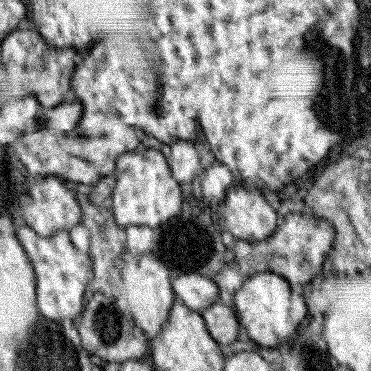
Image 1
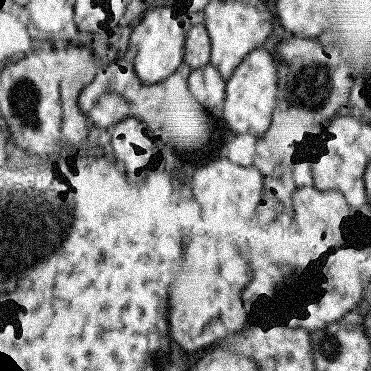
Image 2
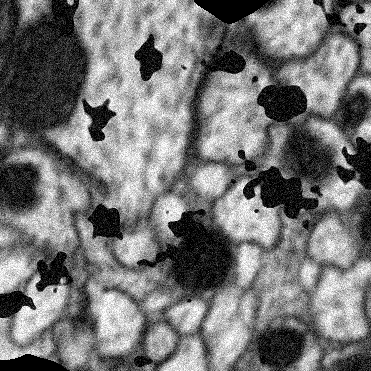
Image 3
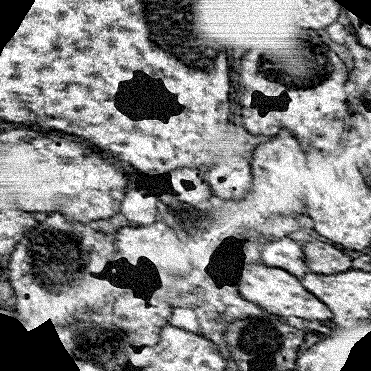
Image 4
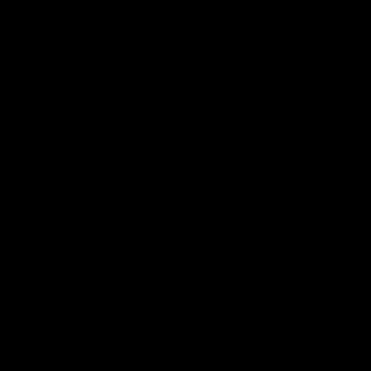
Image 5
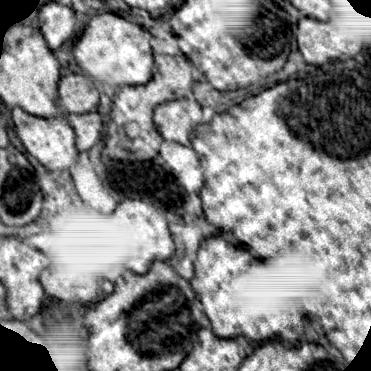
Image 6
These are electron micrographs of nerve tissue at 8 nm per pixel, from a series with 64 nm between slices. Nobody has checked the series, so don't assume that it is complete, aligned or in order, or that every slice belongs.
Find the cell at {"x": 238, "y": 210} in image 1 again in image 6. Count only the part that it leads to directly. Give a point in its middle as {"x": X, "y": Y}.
{"x": 173, "y": 119}

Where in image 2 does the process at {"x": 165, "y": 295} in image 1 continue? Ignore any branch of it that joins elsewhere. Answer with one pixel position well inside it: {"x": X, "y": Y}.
{"x": 249, "y": 89}

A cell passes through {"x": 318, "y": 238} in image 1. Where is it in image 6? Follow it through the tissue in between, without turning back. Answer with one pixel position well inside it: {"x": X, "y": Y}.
{"x": 131, "y": 109}

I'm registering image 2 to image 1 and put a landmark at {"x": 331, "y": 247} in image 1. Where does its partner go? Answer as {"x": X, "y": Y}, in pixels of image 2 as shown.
{"x": 83, "y": 84}

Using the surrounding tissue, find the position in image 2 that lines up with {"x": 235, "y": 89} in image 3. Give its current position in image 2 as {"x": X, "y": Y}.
{"x": 198, "y": 314}

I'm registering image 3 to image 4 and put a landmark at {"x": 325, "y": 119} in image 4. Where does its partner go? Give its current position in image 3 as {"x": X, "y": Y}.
{"x": 54, "y": 239}

